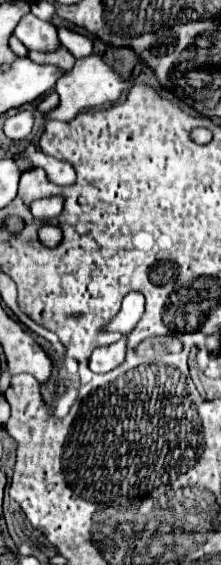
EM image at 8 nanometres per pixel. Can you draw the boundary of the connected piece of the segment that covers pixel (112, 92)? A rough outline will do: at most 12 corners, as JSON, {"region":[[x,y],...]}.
{"region":[[99,55],[77,61],[55,83],[59,105],[43,113],[71,121],[117,101],[131,85]]}

